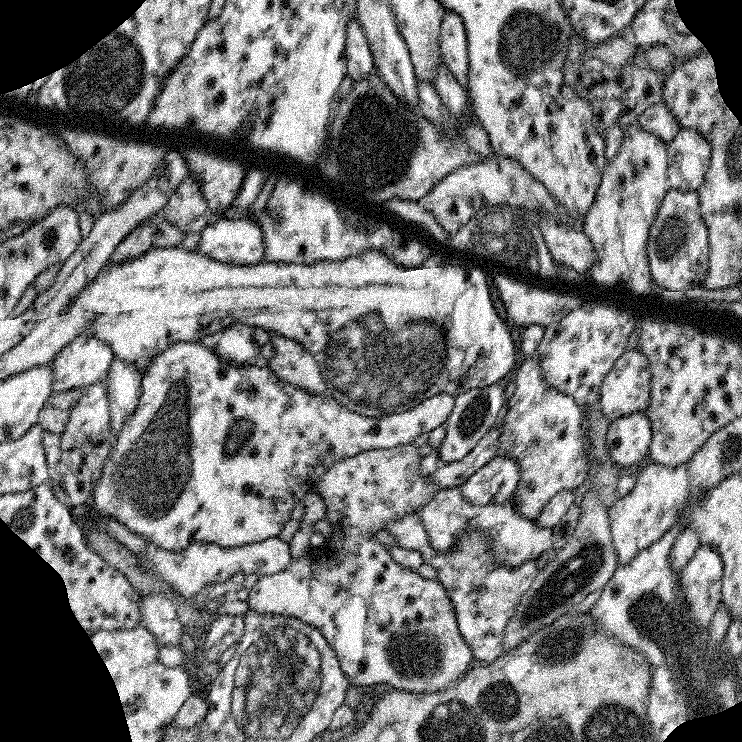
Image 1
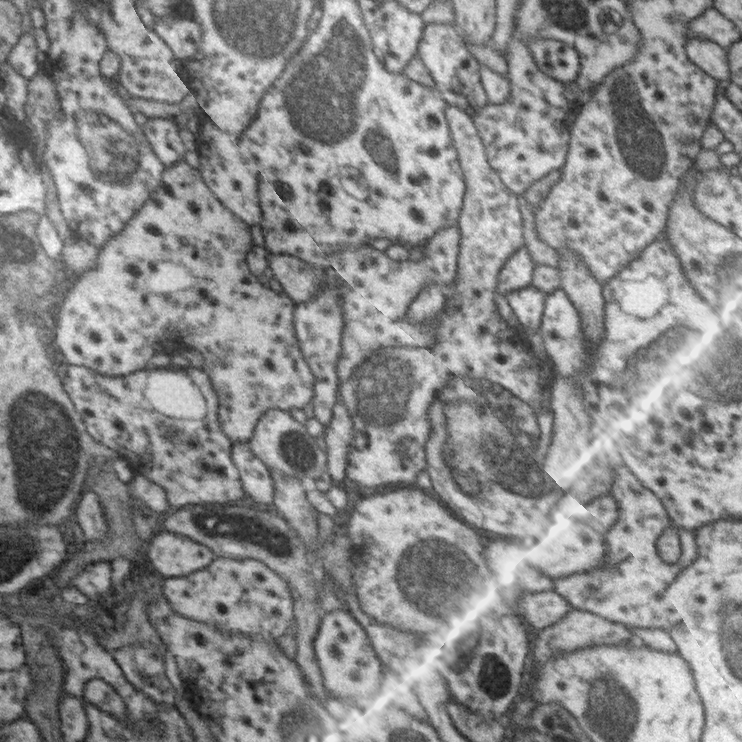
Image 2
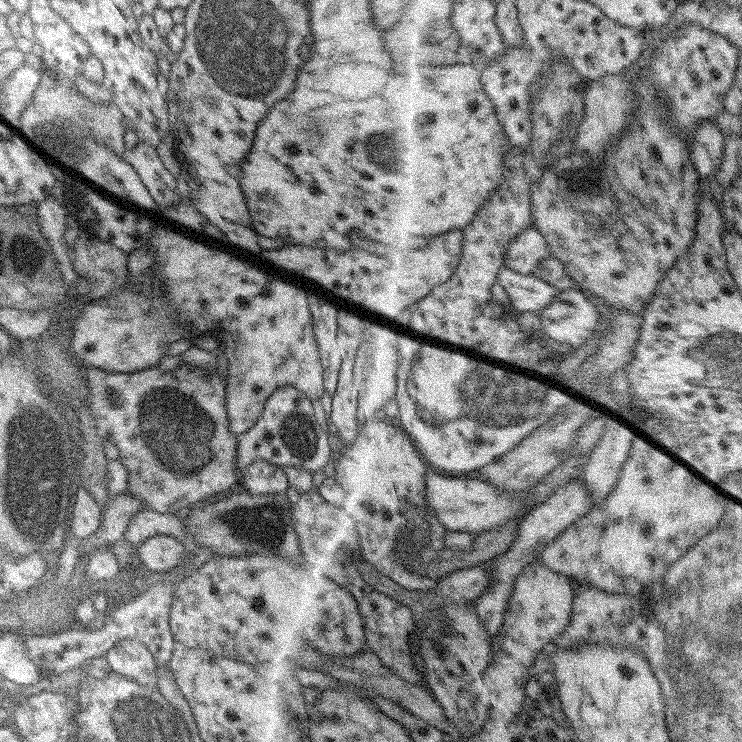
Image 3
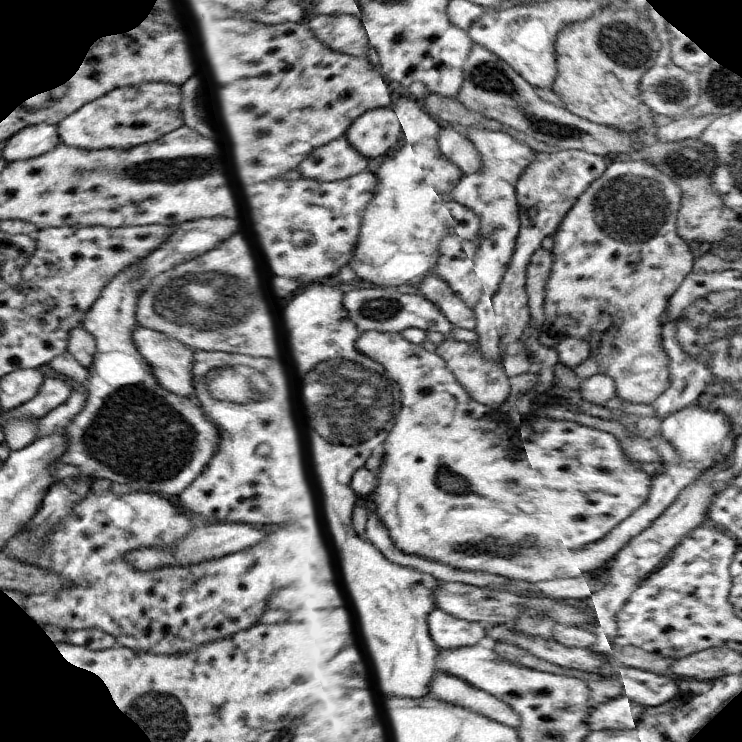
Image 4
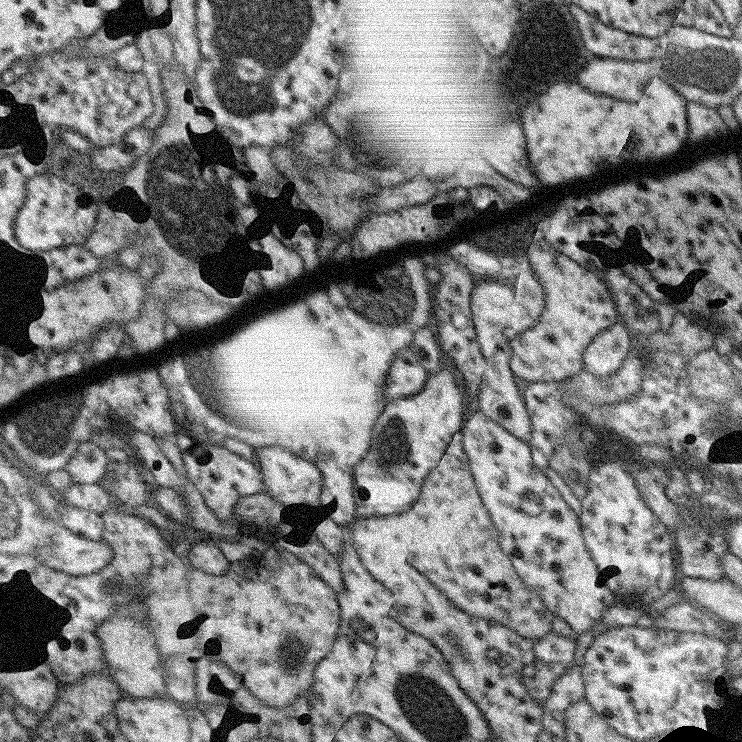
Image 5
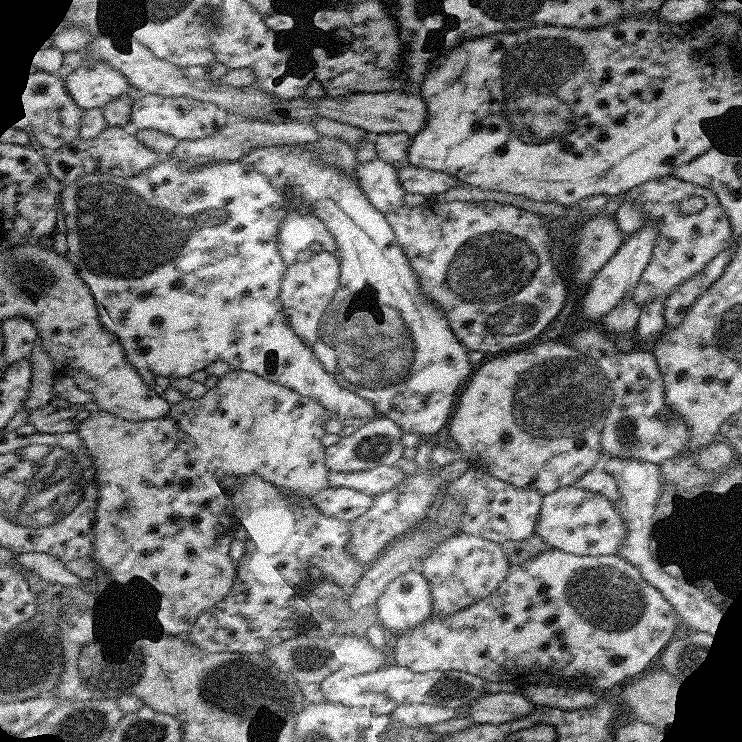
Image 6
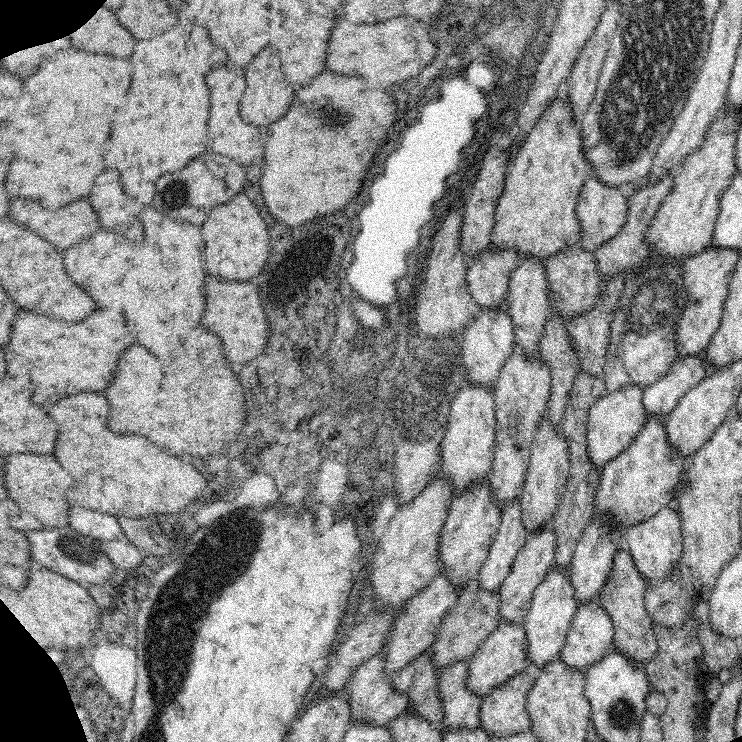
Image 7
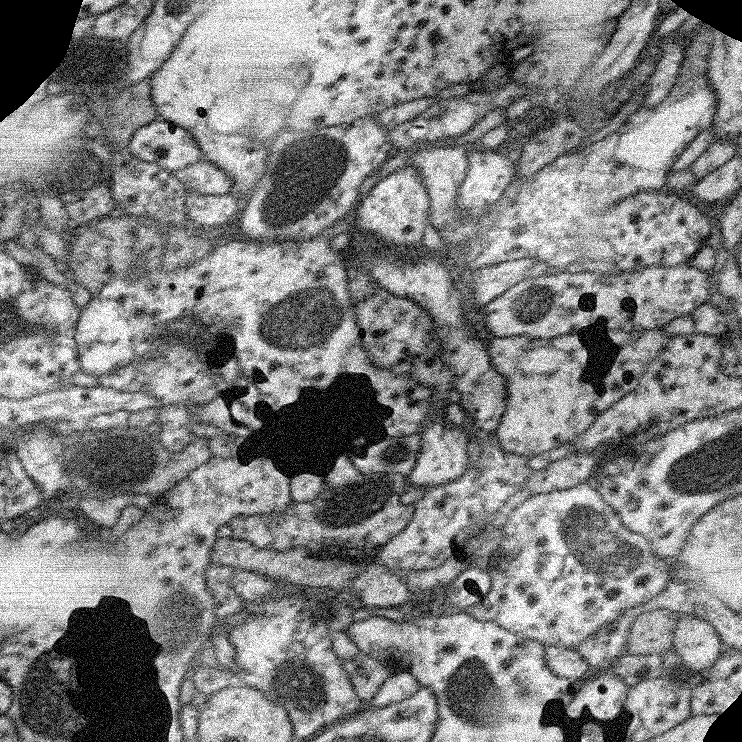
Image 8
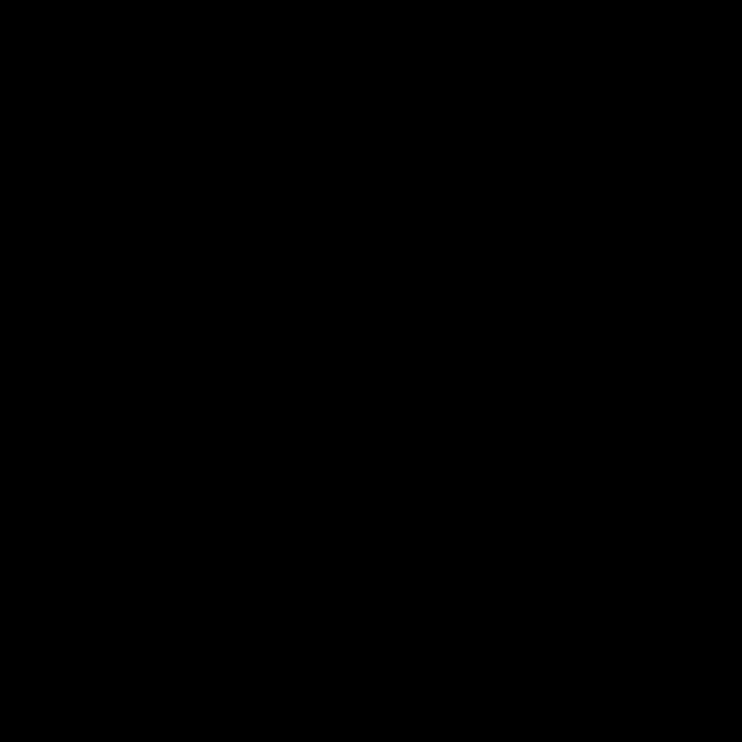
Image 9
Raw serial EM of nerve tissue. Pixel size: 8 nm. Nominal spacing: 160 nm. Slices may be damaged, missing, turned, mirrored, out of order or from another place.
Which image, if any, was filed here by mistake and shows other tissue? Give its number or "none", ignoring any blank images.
7

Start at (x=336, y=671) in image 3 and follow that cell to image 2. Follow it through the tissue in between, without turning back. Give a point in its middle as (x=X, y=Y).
(x=484, y=732)

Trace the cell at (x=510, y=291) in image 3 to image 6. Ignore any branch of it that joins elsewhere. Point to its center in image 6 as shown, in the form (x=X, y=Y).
(x=416, y=180)

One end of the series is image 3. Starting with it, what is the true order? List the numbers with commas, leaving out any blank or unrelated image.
3, 2, 6, 1, 4, 8, 5

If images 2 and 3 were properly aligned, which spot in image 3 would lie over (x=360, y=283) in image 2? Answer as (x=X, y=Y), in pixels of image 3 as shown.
(x=364, y=296)

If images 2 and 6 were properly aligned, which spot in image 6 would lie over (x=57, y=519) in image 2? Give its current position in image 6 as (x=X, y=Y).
(x=320, y=724)

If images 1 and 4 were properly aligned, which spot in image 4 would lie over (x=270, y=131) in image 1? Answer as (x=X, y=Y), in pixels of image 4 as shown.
(x=162, y=540)

